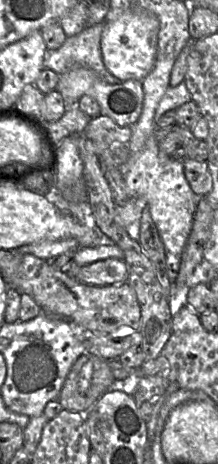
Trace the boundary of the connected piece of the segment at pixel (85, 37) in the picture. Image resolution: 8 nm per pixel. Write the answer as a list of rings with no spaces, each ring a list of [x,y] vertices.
[[[105,21],[86,26],[79,34],[67,37],[60,48],[48,51],[44,68],[61,75],[75,66],[82,66],[93,70],[108,84],[121,83],[107,70],[102,60],[100,44],[104,25]]]

